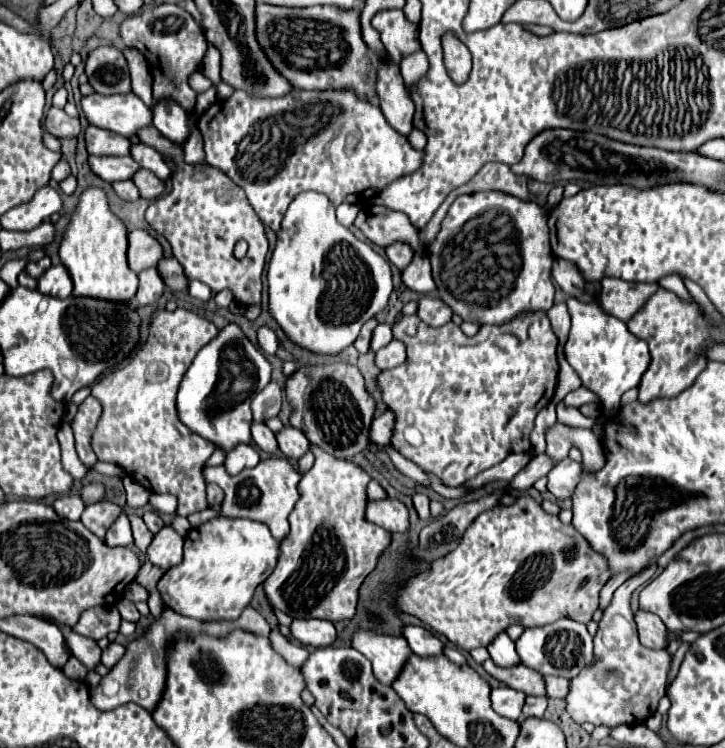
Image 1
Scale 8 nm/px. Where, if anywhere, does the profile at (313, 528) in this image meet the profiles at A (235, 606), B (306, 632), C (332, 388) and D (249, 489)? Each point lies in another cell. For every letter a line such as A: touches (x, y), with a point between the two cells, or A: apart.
A: touches (276, 563)
B: touches (315, 618)
C: touches (330, 452)
D: touches (292, 510)

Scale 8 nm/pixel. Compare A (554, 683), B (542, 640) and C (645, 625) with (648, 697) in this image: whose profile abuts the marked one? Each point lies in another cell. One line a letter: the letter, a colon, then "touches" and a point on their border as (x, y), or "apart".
A: touches (568, 689)
B: touches (590, 662)
C: touches (639, 639)

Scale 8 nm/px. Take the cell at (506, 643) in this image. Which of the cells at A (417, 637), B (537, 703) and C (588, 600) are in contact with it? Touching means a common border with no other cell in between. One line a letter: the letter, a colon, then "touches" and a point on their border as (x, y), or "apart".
A: apart
B: apart
C: touches (495, 637)

